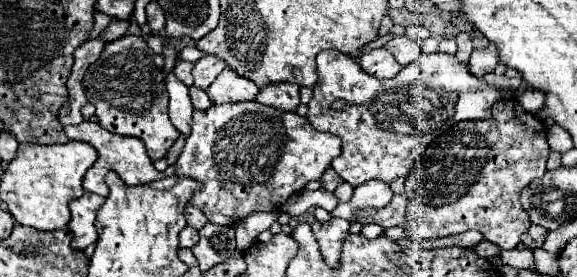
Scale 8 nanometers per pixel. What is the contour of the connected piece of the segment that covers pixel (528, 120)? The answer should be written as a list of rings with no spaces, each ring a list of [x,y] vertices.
[[[503,100],[503,102],[497,102],[493,106],[493,114],[489,120],[463,120],[459,124],[455,124],[451,130],[443,132],[439,138],[435,138],[435,142],[431,142],[423,156],[413,164],[409,176],[407,176],[407,196],[409,196],[409,210],[407,210],[407,234],[413,242],[421,242],[421,240],[431,240],[431,238],[443,238],[443,236],[451,236],[451,234],[461,234],[461,232],[467,232],[467,230],[479,230],[485,234],[485,240],[497,244],[499,248],[503,250],[513,250],[517,248],[519,244],[519,238],[521,234],[531,226],[529,222],[529,216],[527,212],[523,212],[523,206],[519,204],[519,192],[535,178],[543,176],[545,174],[545,162],[547,162],[547,156],[549,156],[549,144],[547,144],[547,132],[545,132],[545,124],[535,116],[535,114],[529,114],[527,110],[523,110],[523,106],[517,102],[517,100]]]

